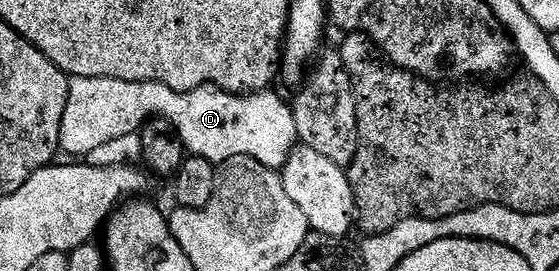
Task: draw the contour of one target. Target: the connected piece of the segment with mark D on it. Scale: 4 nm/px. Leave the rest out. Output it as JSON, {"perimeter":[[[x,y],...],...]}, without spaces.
{"perimeter":[[[72,77],[68,80],[66,113],[62,113],[60,151],[68,154],[68,157],[84,157],[95,148],[109,144],[118,137],[139,132],[149,119],[170,121],[170,125],[178,129],[188,155],[197,155],[217,165],[234,157],[250,157],[267,167],[281,169],[287,165],[288,158],[298,146],[300,137],[289,100],[287,98],[284,100],[276,89],[237,93],[209,85],[193,91],[175,91],[165,83],[118,81],[106,77]]]}

